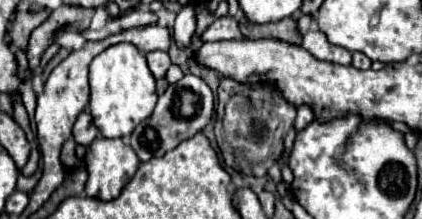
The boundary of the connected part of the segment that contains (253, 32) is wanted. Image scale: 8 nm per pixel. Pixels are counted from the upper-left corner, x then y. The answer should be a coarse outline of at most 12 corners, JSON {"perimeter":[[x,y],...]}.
{"perimeter":[[240,16],[244,38],[278,38],[290,44],[302,40],[294,18],[272,24],[252,24]]}

